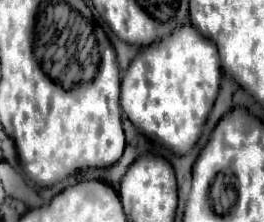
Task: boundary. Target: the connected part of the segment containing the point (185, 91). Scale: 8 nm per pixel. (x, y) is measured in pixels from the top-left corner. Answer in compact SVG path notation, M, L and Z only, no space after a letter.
M183 25L181 29L173 31L173 35L161 39L161 43L153 43L153 47L143 47L139 55L131 61L121 81L121 107L139 133L143 133L153 143L167 147L175 155L185 155L201 137L203 125L217 99L219 83L221 67L217 59L217 47L213 47L209 39L201 39L201 35L197 35L191 25Z

